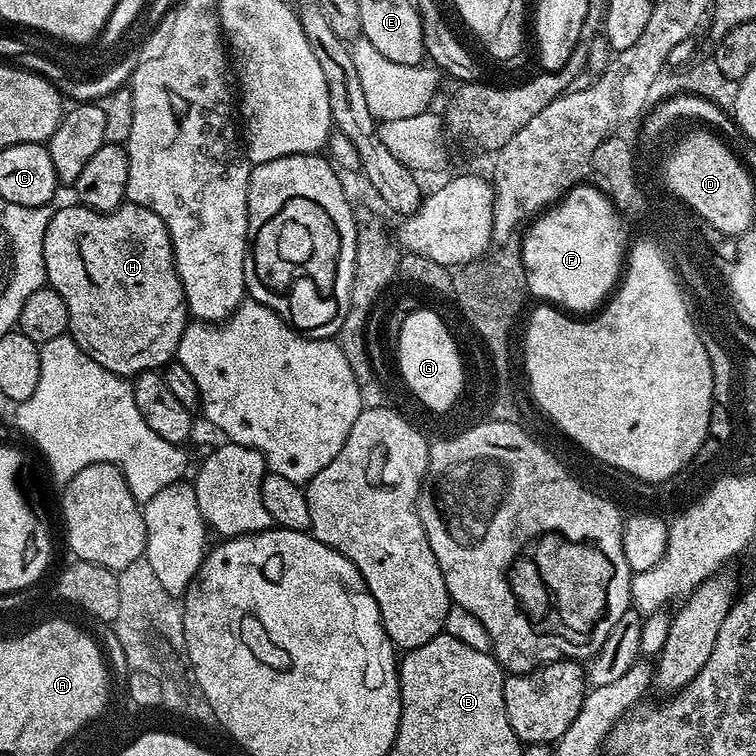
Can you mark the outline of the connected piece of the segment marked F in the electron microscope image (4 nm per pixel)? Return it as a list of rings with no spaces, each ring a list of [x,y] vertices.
[[[588,186],[568,189],[559,202],[531,221],[532,229],[522,236],[529,292],[537,301],[560,302],[572,314],[599,309],[617,287],[626,260],[626,244],[624,248],[616,208],[599,187],[584,187]]]

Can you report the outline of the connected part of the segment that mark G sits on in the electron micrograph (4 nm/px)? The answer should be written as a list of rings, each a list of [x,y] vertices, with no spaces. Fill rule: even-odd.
[[[428,308],[417,312],[409,311],[400,326],[400,337],[397,339],[395,363],[398,365],[398,376],[409,393],[413,392],[425,409],[434,406],[453,404],[453,390],[458,384],[458,362],[456,351],[450,350],[448,333],[452,330],[442,317]]]

